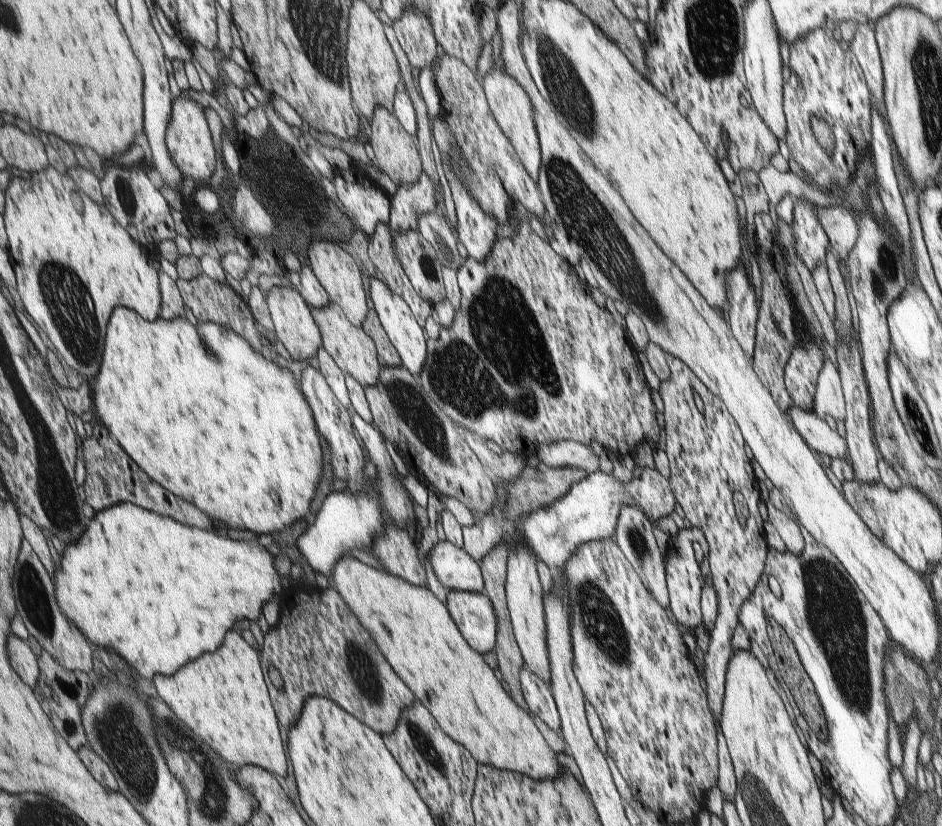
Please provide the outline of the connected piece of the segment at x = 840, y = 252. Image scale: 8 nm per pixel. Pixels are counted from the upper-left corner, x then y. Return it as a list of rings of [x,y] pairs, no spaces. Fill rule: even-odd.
[[[842,205],[820,209],[820,221],[830,237],[831,248],[837,259],[847,266],[848,255],[858,240],[858,224],[855,211]]]

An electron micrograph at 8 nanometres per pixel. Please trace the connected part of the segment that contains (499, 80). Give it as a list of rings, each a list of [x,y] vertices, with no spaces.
[[[494,67],[484,76],[482,86],[488,96],[489,107],[493,111],[494,120],[500,126],[500,130],[512,140],[513,146],[529,173],[534,179],[537,179],[540,172],[541,150],[536,126],[534,126],[532,102],[530,102],[526,90],[518,82],[514,82],[514,78],[508,76],[504,70],[498,70],[498,68]]]

